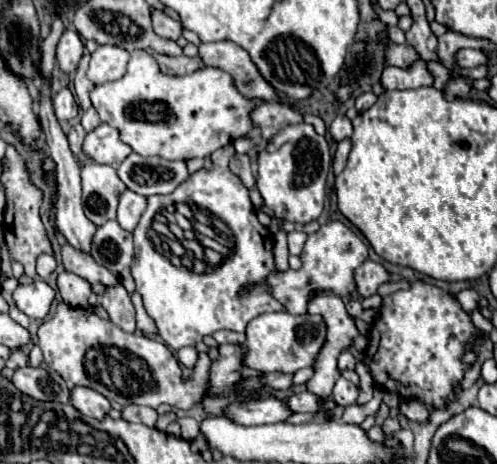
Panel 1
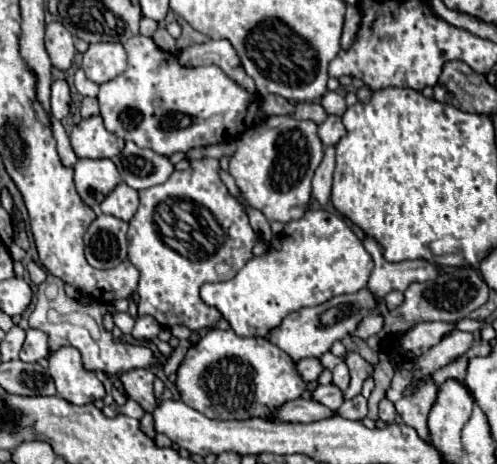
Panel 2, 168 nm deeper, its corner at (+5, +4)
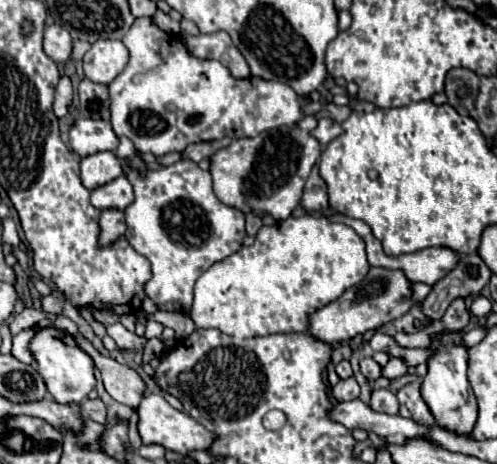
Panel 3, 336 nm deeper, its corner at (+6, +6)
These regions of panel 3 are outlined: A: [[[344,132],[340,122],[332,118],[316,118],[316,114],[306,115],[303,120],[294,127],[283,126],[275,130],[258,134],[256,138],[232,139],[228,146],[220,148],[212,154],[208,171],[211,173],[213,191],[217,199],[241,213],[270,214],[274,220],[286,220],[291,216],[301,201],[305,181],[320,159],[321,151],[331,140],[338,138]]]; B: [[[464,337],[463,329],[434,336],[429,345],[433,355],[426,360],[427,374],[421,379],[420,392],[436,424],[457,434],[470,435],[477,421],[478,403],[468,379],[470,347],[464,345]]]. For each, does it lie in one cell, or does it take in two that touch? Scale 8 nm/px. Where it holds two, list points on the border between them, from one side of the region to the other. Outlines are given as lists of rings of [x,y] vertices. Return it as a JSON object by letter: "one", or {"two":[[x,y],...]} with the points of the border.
{"A":{"two":[[318,119],[310,133],[322,148]]},"B":"one"}

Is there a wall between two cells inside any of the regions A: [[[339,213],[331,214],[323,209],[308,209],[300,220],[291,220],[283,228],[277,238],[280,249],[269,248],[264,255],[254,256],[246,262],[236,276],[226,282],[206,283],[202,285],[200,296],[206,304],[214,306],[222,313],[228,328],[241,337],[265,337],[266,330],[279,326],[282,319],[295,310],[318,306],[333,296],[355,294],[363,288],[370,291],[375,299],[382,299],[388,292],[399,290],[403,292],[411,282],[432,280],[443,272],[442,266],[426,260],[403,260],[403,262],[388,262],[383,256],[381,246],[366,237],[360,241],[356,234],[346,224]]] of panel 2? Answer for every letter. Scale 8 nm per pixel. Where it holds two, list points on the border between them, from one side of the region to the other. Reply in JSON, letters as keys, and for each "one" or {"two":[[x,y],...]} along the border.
{"A":{"two":[[363,241],[362,245],[373,264],[365,285],[366,287]]}}

